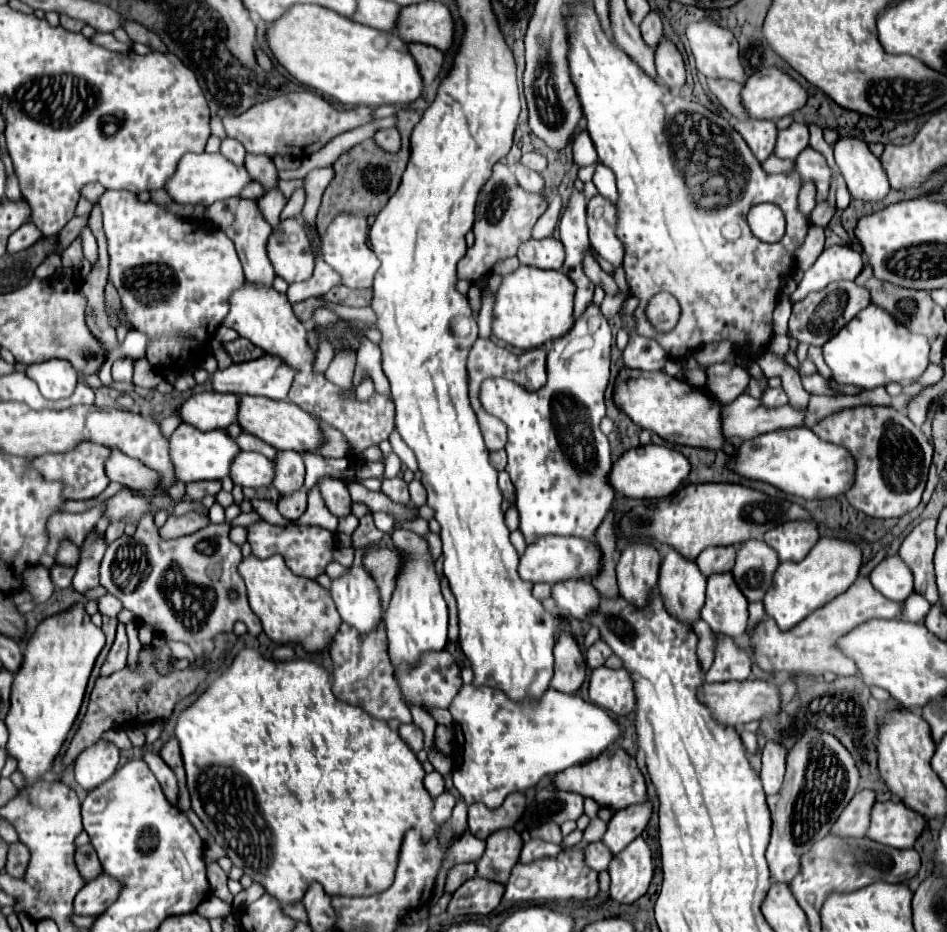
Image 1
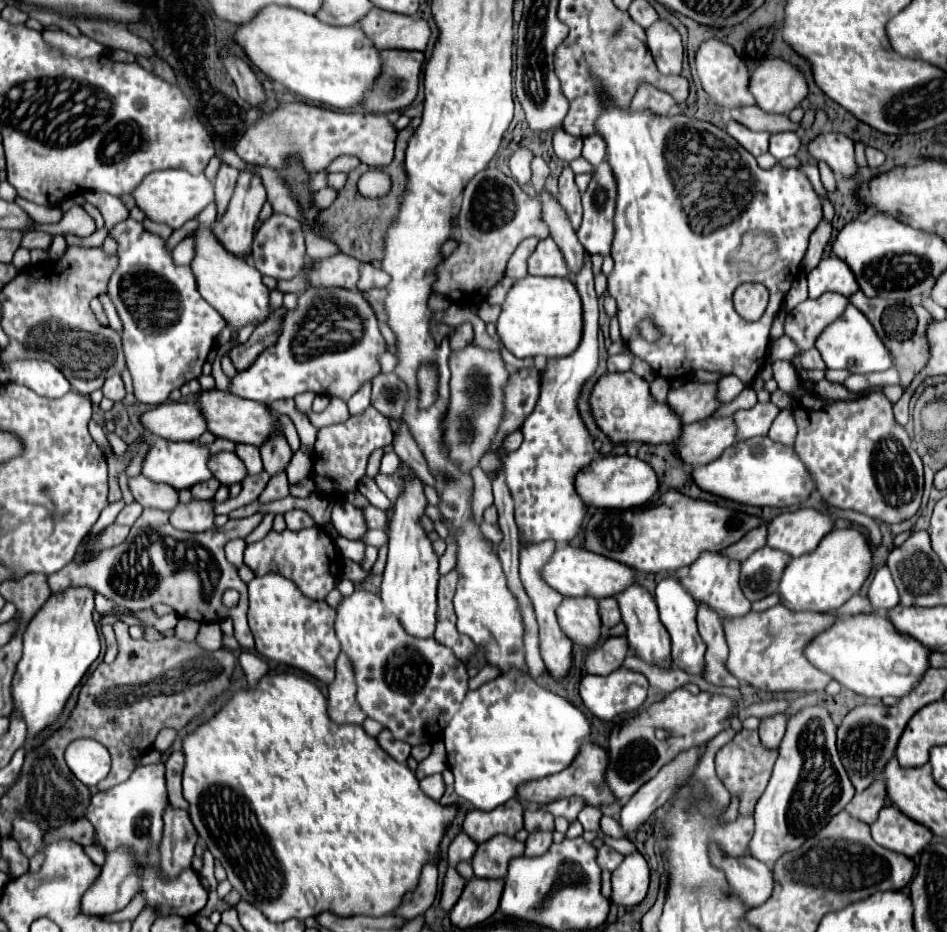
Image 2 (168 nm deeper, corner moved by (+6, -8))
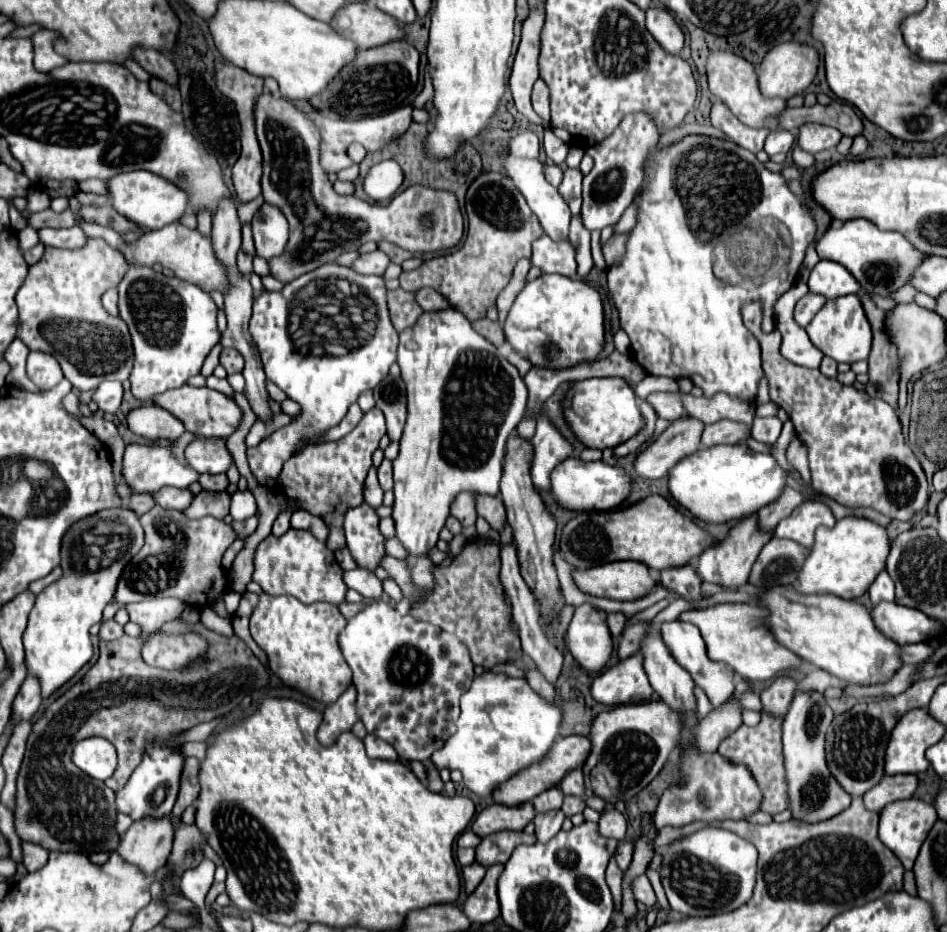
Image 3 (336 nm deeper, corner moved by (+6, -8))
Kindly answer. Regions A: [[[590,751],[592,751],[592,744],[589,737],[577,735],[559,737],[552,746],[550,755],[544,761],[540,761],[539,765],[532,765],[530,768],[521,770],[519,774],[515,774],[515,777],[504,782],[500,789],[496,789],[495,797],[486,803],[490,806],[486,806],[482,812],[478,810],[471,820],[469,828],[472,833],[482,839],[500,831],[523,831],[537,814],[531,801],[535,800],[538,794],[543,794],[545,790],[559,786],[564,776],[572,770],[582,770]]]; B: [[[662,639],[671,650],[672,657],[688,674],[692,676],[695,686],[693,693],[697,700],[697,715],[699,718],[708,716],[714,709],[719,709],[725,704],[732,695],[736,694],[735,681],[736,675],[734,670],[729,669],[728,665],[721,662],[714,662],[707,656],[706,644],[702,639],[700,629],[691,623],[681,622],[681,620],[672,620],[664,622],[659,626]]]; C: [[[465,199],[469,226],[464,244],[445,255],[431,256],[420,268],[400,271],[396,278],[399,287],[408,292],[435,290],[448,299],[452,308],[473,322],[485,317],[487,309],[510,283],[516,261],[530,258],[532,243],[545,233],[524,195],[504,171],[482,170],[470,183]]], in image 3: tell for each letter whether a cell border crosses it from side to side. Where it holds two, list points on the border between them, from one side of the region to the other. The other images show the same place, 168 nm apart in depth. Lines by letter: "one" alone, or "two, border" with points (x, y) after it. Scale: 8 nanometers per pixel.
A: two, border (491, 801), (505, 805), (516, 805), (523, 801), (530, 802)
B: two, border (695, 686), (698, 686), (705, 693), (709, 703), (714, 708)
C: one

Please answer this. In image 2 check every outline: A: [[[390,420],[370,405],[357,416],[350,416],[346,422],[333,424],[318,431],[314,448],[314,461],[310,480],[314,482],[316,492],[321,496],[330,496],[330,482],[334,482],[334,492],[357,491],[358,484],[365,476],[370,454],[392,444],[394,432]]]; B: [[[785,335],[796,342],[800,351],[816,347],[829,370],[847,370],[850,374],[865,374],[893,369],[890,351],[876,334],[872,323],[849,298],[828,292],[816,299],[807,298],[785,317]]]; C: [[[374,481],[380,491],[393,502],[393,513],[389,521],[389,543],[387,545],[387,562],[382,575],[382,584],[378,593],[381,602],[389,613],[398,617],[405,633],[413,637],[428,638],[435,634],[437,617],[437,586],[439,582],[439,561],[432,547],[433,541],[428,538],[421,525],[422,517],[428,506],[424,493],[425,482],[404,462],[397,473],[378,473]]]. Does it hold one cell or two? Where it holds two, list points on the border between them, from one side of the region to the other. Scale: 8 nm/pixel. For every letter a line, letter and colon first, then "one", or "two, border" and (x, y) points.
A: one
B: two, border (849, 303), (843, 312), (817, 337), (814, 343), (815, 346)
C: two, border (397, 472), (402, 486), (401, 492), (394, 503)

